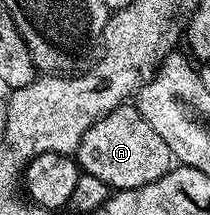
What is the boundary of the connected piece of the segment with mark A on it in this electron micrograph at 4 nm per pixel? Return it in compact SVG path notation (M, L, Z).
M123 105L86 130L76 152L76 162L83 172L100 177L114 191L122 191L148 185L167 175L172 166L172 156L168 145L148 125L148 121L144 121L137 106Z

